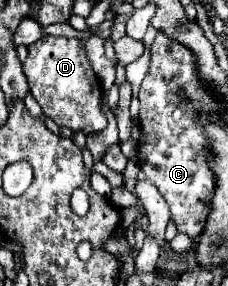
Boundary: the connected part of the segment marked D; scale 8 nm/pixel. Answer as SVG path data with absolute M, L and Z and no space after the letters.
M43 36L27 48L29 56L23 64L23 74L27 76L31 94L39 102L43 114L71 132L81 130L85 134L93 134L105 130L107 118L101 110L101 82L87 60L81 40Z

